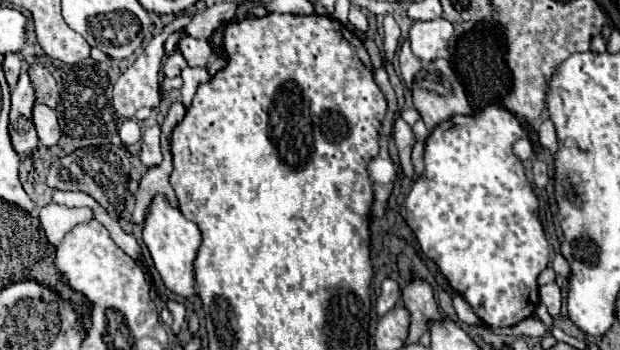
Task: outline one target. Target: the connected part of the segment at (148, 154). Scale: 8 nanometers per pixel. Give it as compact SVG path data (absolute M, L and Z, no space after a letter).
M160 125L148 127L142 135L142 151L140 151L140 159L146 167L156 167L162 161L162 153L160 153Z

